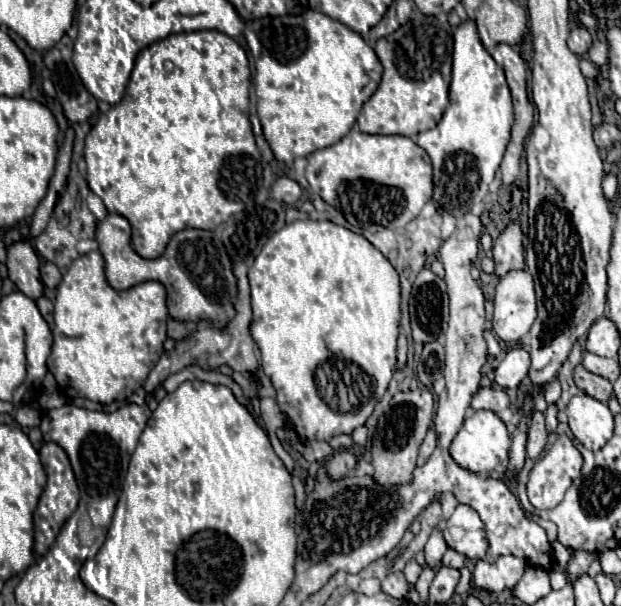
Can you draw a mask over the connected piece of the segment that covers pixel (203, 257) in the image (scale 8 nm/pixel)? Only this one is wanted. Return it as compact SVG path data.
M108 214L104 222L98 222L96 240L100 244L100 252L106 260L106 278L112 288L128 290L146 280L158 280L166 286L168 292L168 312L174 320L210 320L214 328L224 330L230 320L234 320L234 304L238 300L238 284L232 270L232 260L224 244L214 242L214 234L208 230L184 228L176 232L166 252L160 258L146 260L138 256L130 242L130 224L120 214Z

